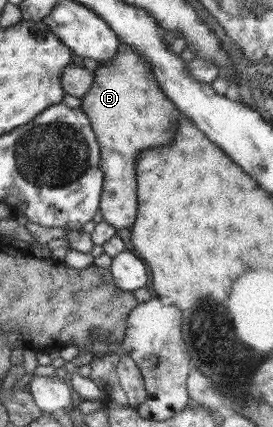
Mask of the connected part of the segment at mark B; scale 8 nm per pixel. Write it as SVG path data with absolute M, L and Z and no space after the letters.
M120 44L120 47L116 50L116 55L106 63L97 64L93 71L93 84L89 87L89 90L80 98L79 108L85 113L85 116L89 116L89 120L93 120L93 132L97 132L97 144L101 144L101 172L104 172L104 190L101 191L101 214L103 221L114 229L130 228L136 220L136 210L139 206L139 202L136 200L136 156L142 151L153 146L159 146L159 144L167 144L175 134L177 128L177 120L180 118L180 114L176 107L168 99L165 92L162 91L160 84L157 82L152 72L152 66L137 52L131 50L131 46L127 44Z

